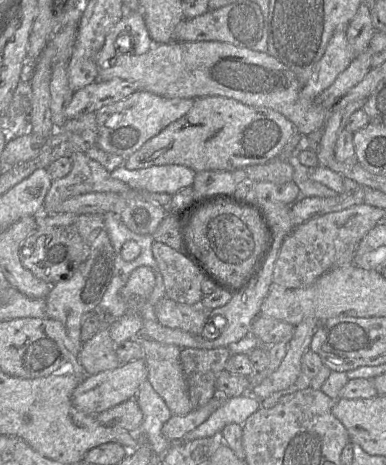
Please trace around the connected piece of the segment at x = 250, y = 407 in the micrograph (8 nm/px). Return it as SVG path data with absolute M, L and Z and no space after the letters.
M249 392L239 397L226 399L210 417L188 432L182 440L172 441L172 445L189 442L199 438L220 436L222 429L228 424L243 425L246 419L260 408L260 400Z

